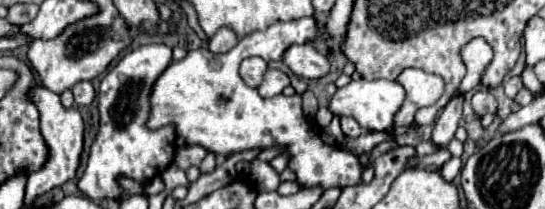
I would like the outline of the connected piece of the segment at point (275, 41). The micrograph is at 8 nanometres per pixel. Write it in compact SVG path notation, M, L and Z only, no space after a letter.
M302 17L298 21L286 21L286 23L274 23L266 31L252 31L246 37L240 39L240 43L222 55L216 55L208 51L206 47L200 49L190 49L184 59L172 61L160 79L156 79L150 95L150 117L148 117L148 129L160 129L166 125L174 125L176 135L182 137L188 145L200 145L206 151L212 151L216 155L232 155L240 153L246 149L254 147L274 147L274 145L284 145L286 153L292 157L290 159L290 169L296 173L298 183L302 187L346 187L346 185L356 185L362 179L362 167L356 155L340 149L338 145L326 145L320 139L320 131L312 127L312 123L302 115L302 97L300 95L276 95L270 97L268 101L262 101L258 91L238 91L238 67L240 61L246 57L264 57L264 59L282 59L284 51L294 45L294 43L306 43L318 35L318 23L312 17Z

